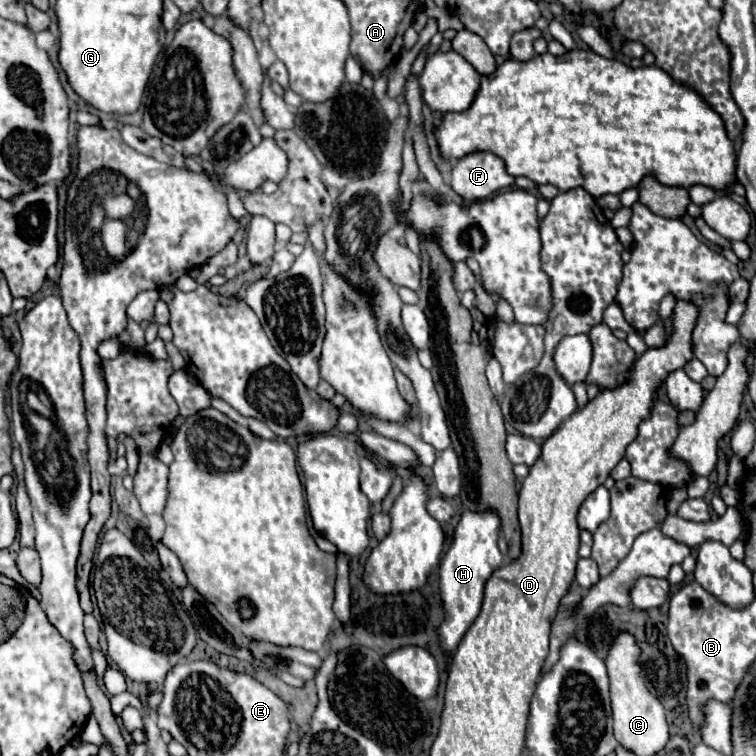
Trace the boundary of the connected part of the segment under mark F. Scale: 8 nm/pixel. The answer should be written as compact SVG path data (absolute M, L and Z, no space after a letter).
M470 153L452 169L450 185L466 201L480 201L498 189L514 185L514 177L506 173L500 157L492 153Z

